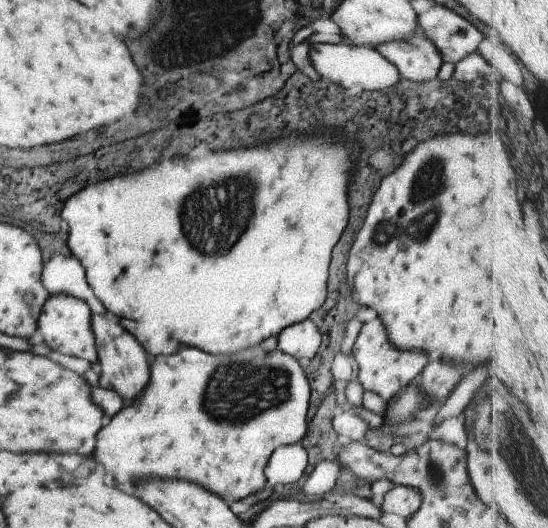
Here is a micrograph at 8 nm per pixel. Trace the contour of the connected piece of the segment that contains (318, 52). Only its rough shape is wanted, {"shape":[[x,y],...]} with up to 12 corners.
{"shape":[[315,43],[311,64],[345,90],[384,91],[397,66],[377,49]]}

